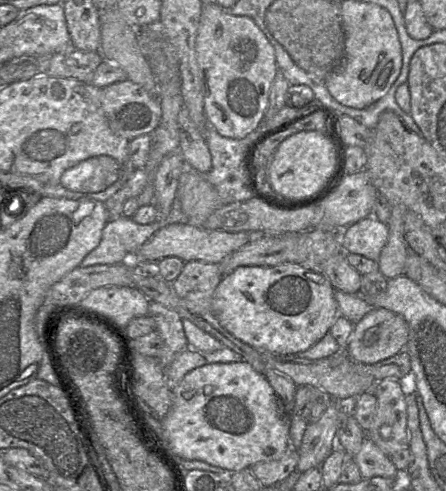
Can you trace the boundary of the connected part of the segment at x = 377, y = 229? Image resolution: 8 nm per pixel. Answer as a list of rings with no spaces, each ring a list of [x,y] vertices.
[[[370,215],[340,232],[344,252],[377,261],[389,237],[388,226]]]

